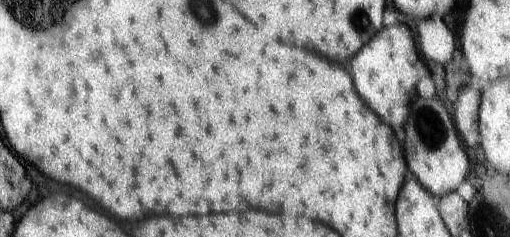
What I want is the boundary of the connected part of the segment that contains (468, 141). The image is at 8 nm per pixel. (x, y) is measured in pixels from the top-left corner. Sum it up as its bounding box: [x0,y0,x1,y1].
[454,88,480,148]

